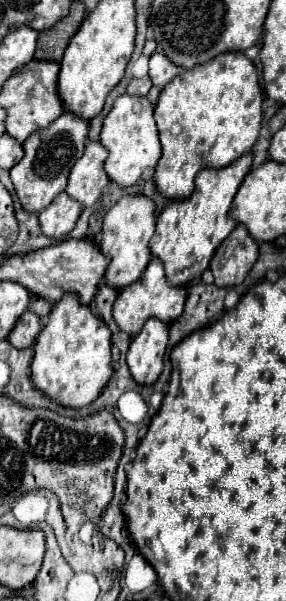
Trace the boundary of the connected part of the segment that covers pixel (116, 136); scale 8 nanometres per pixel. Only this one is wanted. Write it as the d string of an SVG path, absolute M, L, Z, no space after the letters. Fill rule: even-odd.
M122 94L114 102L108 116L104 118L100 142L110 152L110 156L104 162L104 166L106 166L104 170L110 176L110 180L122 188L136 184L140 180L142 172L150 166L156 166L160 156L162 156L160 140L158 140L158 128L156 128L152 112L154 112L154 106L148 102L146 96Z

